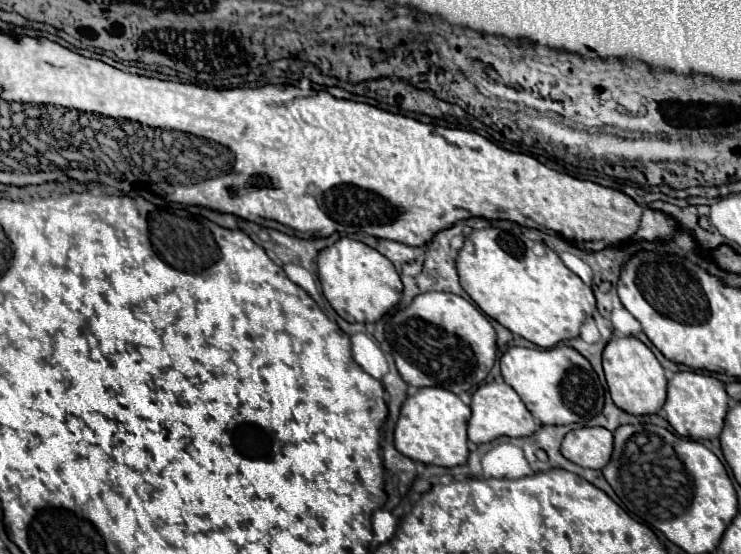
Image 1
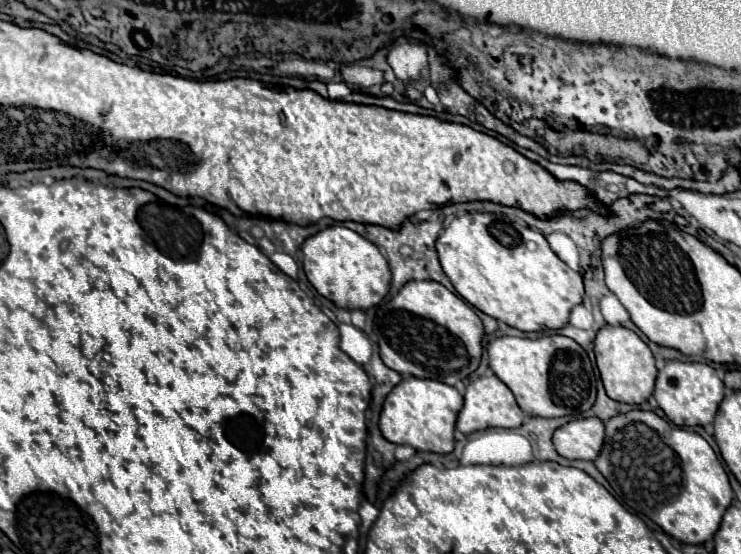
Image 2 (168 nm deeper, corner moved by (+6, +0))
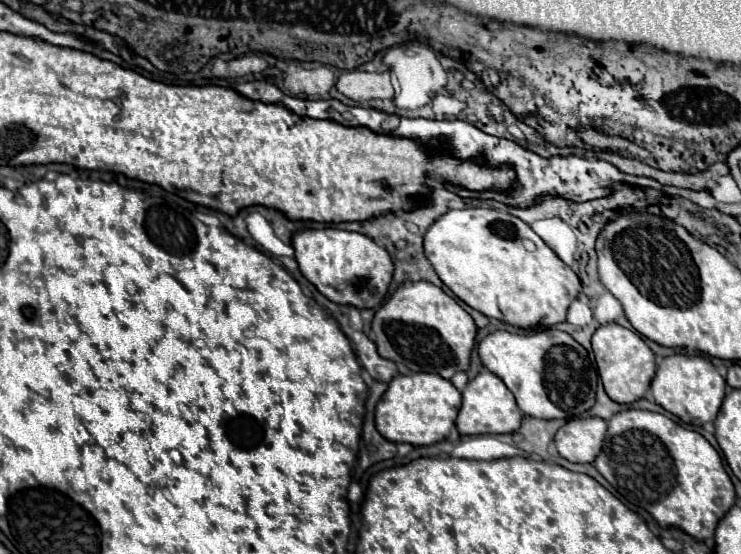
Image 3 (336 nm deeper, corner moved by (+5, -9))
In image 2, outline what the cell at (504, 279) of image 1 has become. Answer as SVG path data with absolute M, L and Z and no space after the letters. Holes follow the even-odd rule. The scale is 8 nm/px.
M464 214L462 218L454 218L446 230L436 240L436 250L440 264L450 278L456 292L474 308L482 310L484 314L518 328L520 332L544 332L544 330L560 330L568 324L568 316L574 306L582 304L584 298L584 284L582 276L574 270L568 270L560 258L550 250L546 238L518 222L508 220L506 216L492 216L492 214ZM534 240L536 250L528 250L526 242Z

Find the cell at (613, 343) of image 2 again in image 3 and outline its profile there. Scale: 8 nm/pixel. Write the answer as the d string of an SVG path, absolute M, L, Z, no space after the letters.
M619 323L601 325L593 333L593 353L595 353L595 363L599 369L599 377L603 381L605 393L613 401L629 405L629 403L645 397L649 383L655 375L655 355L649 349L649 345L635 331L625 329Z

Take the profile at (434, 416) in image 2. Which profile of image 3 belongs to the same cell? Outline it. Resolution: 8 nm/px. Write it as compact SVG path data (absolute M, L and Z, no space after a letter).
M437 373L395 375L377 403L375 425L377 431L393 443L433 445L449 435L451 427L455 425L459 407L461 407L461 393L453 387L451 381L443 379L441 375Z

